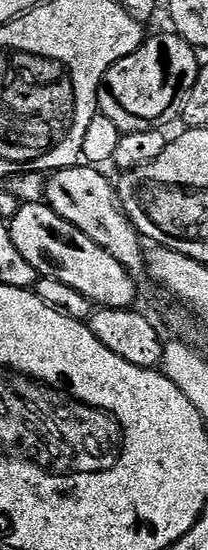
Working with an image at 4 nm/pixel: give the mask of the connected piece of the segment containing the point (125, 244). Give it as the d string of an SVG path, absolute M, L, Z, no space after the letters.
M79 162L73 168L62 168L46 176L46 195L44 202L64 222L72 222L76 230L88 234L96 246L108 250L120 266L124 266L130 275L138 278L144 272L144 240L132 226L132 222L122 211L118 202L118 193L112 180L105 176L105 171Z

